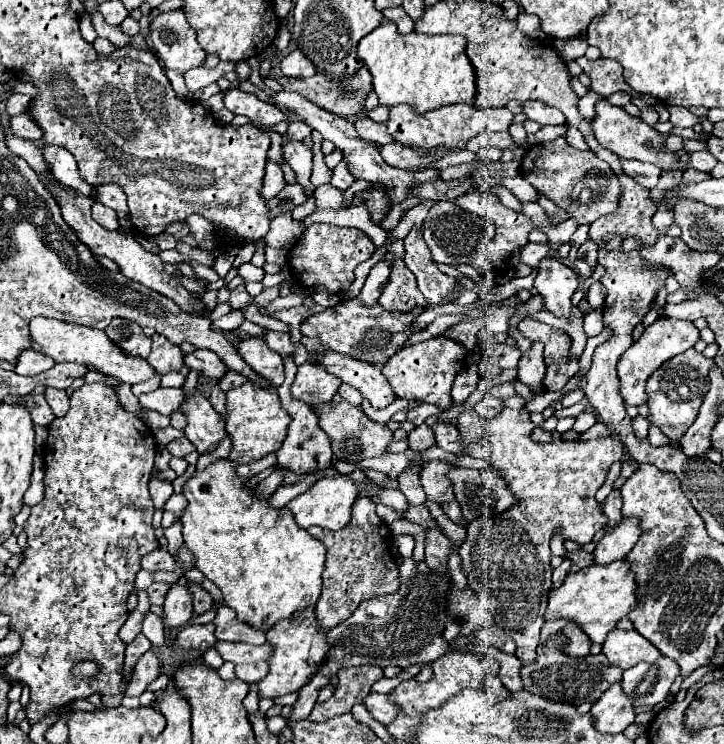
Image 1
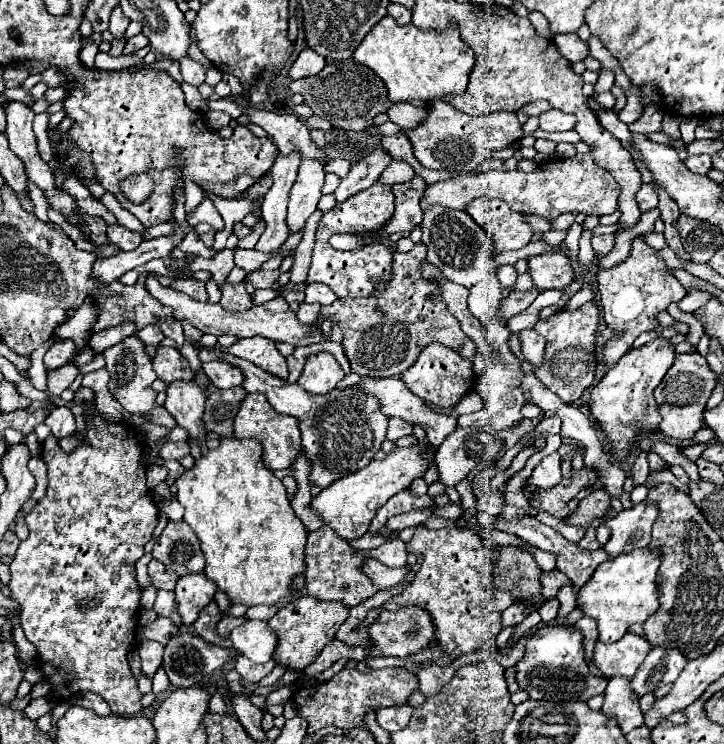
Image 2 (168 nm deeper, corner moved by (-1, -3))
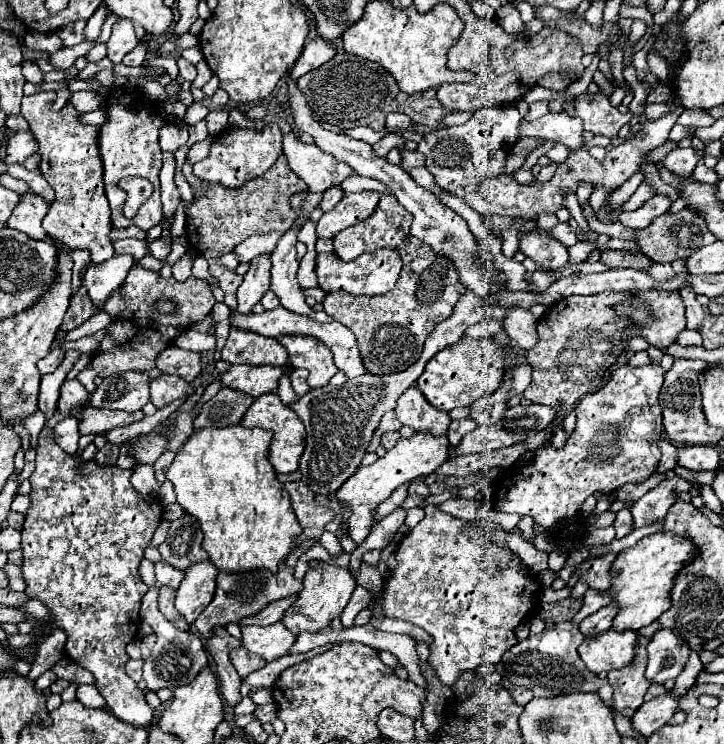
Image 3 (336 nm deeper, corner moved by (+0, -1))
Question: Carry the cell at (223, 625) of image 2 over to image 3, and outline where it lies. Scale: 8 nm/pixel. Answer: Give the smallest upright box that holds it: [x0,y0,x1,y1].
[239,594,299,626]

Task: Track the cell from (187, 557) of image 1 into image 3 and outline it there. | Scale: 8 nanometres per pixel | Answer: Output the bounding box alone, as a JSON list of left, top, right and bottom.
[159,514,207,570]

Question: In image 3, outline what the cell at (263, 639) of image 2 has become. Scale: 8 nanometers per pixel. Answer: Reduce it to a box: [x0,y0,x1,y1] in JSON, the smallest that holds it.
[243,622,297,662]

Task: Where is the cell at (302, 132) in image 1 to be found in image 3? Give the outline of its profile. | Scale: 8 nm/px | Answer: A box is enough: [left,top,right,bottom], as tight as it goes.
[237,254,271,314]

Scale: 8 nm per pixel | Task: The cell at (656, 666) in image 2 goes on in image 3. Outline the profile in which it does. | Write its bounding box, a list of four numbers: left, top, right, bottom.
[645,628,691,684]

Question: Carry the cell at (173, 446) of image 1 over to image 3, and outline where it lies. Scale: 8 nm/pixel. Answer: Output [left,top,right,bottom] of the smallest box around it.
[127,436,167,466]

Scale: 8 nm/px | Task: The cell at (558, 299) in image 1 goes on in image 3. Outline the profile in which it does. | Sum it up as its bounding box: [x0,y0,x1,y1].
[519,228,569,270]

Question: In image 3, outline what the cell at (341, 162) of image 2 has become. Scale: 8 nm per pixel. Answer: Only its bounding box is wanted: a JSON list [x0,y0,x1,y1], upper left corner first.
[341,176,391,194]

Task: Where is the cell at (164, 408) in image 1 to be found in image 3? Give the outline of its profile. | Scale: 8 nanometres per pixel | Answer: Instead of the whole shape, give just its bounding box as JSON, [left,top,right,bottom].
[89,372,149,410]

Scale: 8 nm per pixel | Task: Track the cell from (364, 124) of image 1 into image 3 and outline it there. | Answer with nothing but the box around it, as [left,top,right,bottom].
[403,148,425,168]

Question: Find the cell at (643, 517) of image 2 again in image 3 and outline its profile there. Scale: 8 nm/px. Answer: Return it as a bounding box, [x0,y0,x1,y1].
[633,476,693,528]

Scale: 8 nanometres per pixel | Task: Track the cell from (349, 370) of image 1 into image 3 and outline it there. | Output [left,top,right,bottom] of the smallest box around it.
[397,386,449,436]

